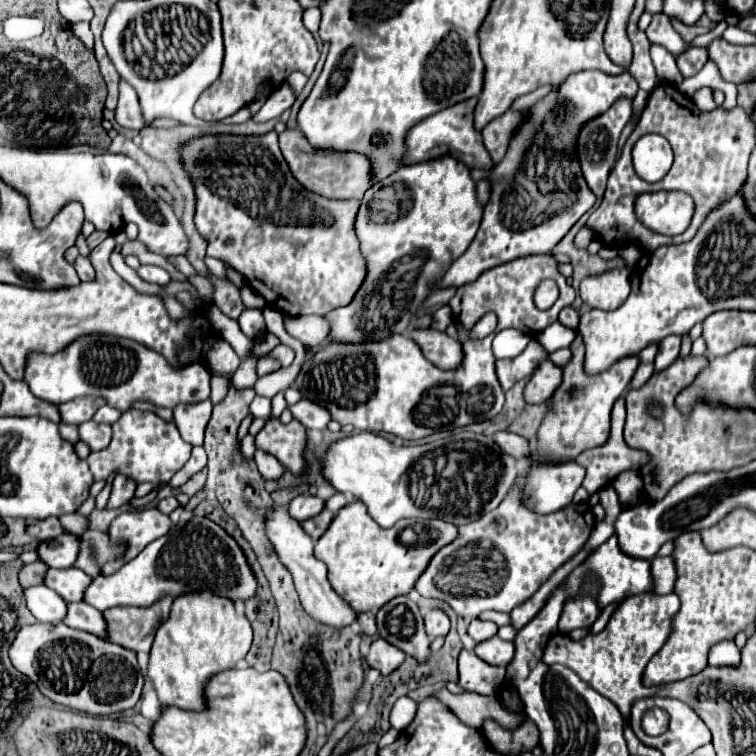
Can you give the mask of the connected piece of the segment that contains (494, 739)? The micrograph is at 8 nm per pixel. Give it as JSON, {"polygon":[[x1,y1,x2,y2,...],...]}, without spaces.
{"polygon":[[521,717,521,723,513,729,505,729,497,721,487,719,483,723,483,733,491,747,501,755,521,755,539,745,539,731,527,717]]}

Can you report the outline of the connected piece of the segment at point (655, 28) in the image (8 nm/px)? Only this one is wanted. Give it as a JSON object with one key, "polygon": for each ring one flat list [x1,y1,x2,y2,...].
{"polygon":[[661,11,653,15,651,19,651,25,647,27,645,31,647,39,651,43,661,43,663,47,667,47,673,55,679,55,681,51,685,51,689,45,683,43,683,39,679,39,677,31,671,27,671,21,669,19,661,19]]}

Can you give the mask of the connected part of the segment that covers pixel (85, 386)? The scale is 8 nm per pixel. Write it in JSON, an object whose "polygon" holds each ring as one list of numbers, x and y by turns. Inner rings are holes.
{"polygon":[[107,335,77,339,77,343,71,343,57,355,29,355,25,381,35,397,55,405,93,395,105,399,117,411,129,411,137,401,175,409,177,405,193,405,209,399,211,391,211,371,203,363,187,367,185,371,173,371,161,353,129,339,113,339]]}

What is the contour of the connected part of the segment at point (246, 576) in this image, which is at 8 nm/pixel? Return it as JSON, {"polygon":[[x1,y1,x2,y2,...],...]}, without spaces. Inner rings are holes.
{"polygon":[[193,517,187,523,173,525,169,533,149,543,135,559,125,563,113,575,97,575,85,591,85,603,107,611,113,607,151,607,171,595,181,597,209,589,219,597,247,601,257,595,257,577,237,541,215,521]]}

